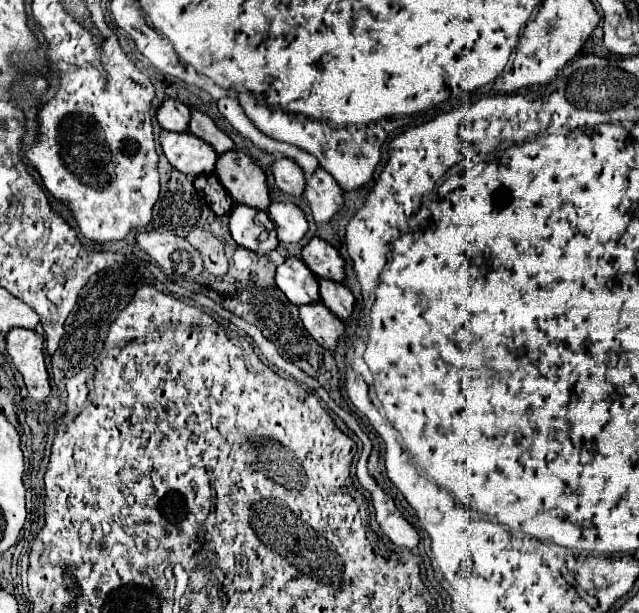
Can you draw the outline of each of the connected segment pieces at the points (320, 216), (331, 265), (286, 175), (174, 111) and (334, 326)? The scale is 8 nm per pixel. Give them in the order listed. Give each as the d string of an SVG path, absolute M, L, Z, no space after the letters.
M317 169L313 177L307 179L307 193L305 193L315 223L329 223L333 215L343 207L343 189L337 181L325 171Z
M313 237L303 247L303 261L305 265L319 277L319 279L335 279L335 283L345 283L345 261L339 251L329 245L327 241Z
M277 159L273 163L273 173L275 173L277 187L285 195L303 197L303 193L305 193L305 175L297 167L295 161L291 161L291 159Z
M165 99L165 103L157 111L157 121L165 131L187 133L191 119L191 109L175 99Z
M323 303L301 305L299 311L301 311L301 321L305 323L305 329L311 333L311 337L323 349L335 351L337 345L339 345L339 339L345 333L343 321L339 321Z

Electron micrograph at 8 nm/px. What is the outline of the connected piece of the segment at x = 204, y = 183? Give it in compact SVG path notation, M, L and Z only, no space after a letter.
M201 175L195 179L197 193L207 201L211 211L217 217L229 215L229 207L233 207L233 199L229 199L229 193L221 187L219 179L215 175Z

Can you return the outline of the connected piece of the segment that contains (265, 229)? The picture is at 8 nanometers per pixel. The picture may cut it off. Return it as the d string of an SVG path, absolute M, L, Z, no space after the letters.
M235 205L231 209L229 227L235 243L253 251L259 257L269 255L279 245L275 227L269 221L267 213L261 213L247 205Z

